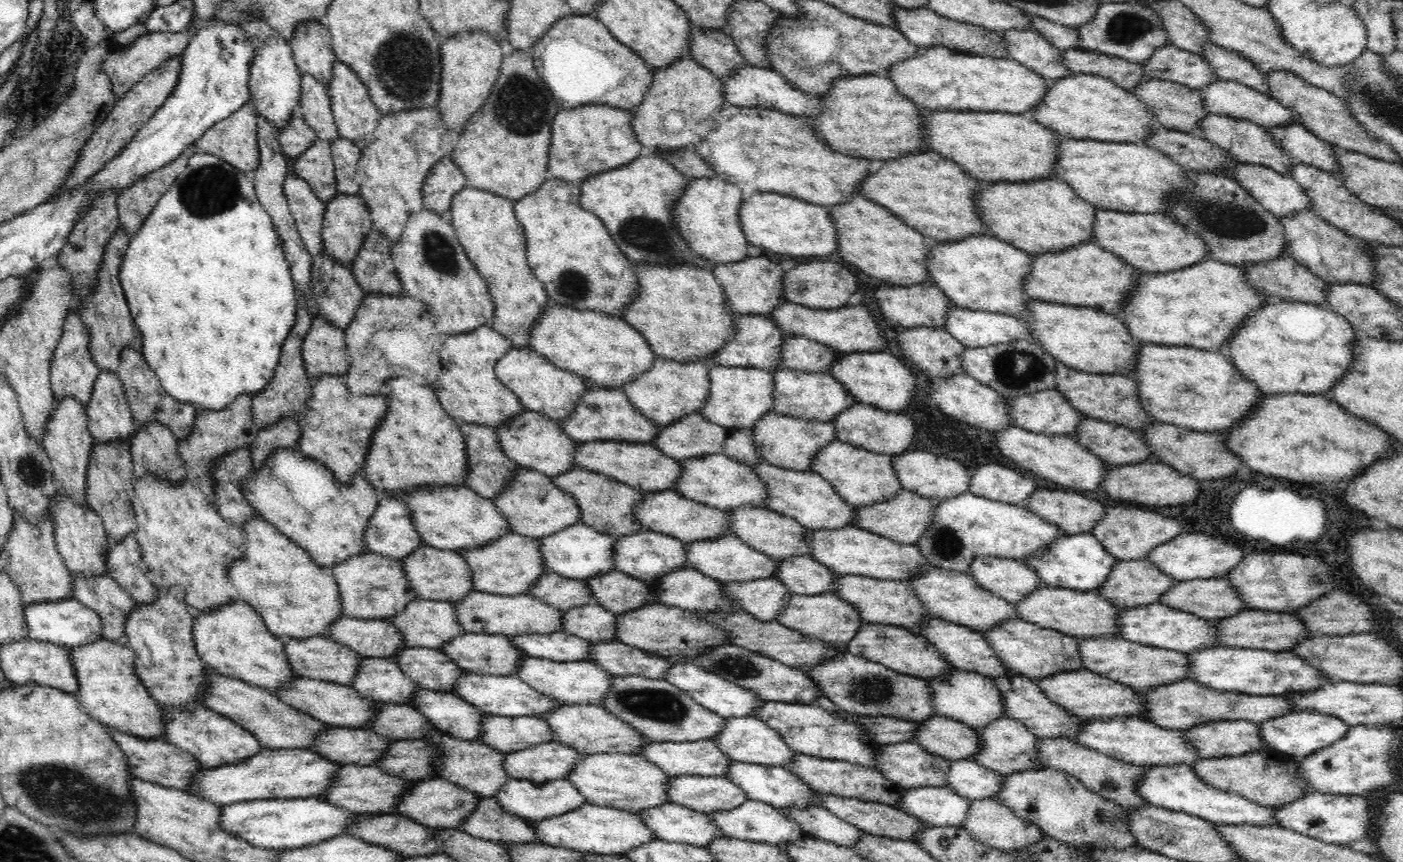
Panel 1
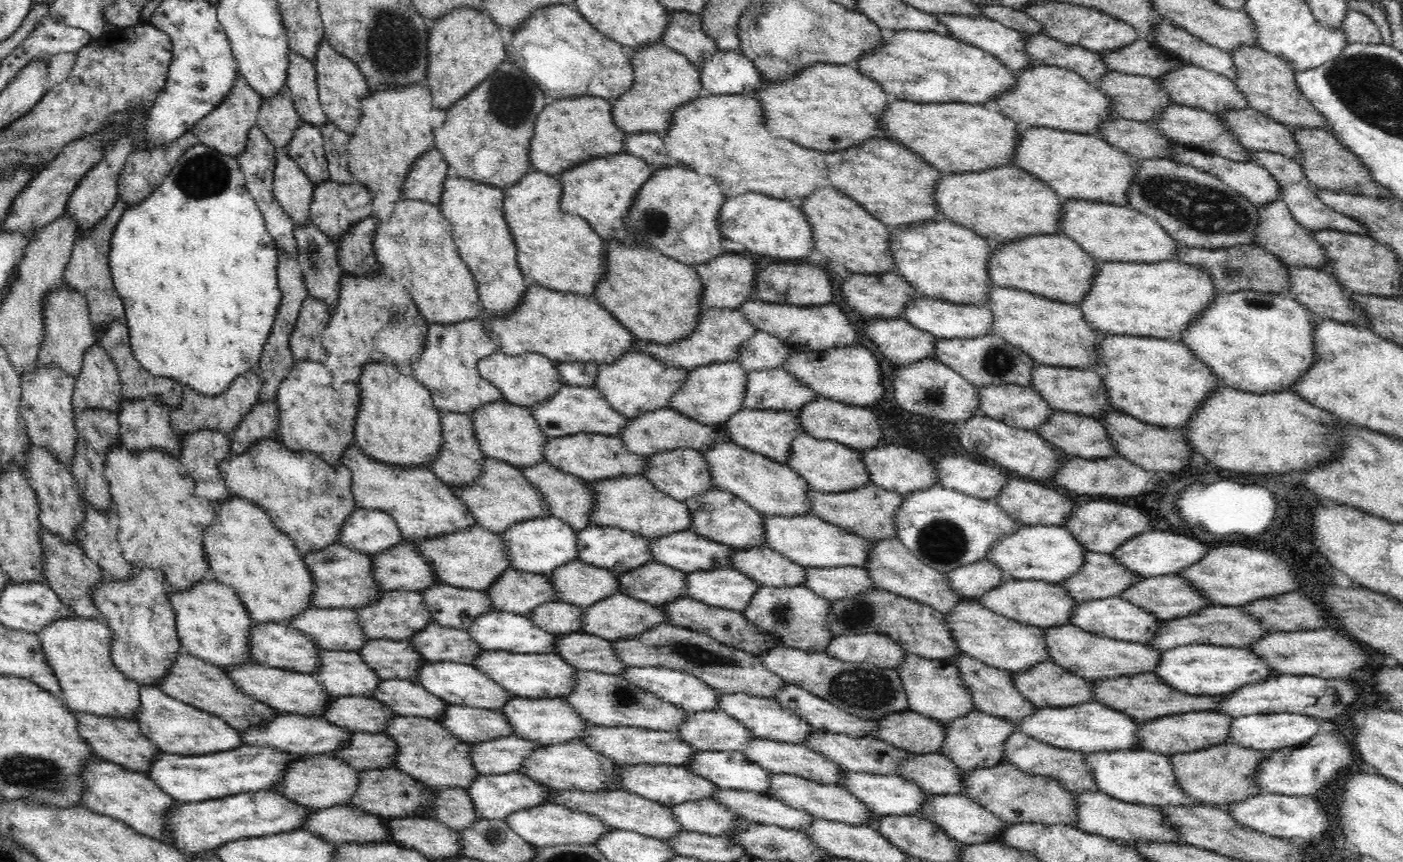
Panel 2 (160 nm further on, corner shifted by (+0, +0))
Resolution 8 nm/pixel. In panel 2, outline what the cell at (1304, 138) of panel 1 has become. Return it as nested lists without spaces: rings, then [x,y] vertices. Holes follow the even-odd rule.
[[[1252,107],[1226,109],[1218,115],[1225,122],[1225,127],[1233,136],[1237,136],[1239,143],[1247,150],[1270,151],[1298,160],[1300,147],[1286,125]]]

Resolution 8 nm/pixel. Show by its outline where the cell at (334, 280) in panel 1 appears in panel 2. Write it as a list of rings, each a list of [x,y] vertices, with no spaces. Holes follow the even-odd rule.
[[[310,220],[303,225],[295,225],[293,233],[297,248],[296,259],[299,261],[300,270],[310,295],[318,301],[324,301],[329,308],[335,307],[338,304],[338,296],[340,296],[340,279],[344,274],[338,262],[336,243],[332,242],[326,233],[318,230],[318,227]]]

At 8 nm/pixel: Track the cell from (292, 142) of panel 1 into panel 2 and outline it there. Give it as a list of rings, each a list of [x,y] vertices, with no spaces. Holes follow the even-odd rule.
[[[286,88],[273,97],[261,99],[261,109],[255,125],[278,149],[288,146],[300,123],[301,118]]]

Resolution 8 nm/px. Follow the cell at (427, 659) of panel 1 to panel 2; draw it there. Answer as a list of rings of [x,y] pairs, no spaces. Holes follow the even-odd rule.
[[[370,639],[357,652],[362,660],[382,679],[410,679],[417,682],[417,674],[423,660],[422,655],[408,641]]]

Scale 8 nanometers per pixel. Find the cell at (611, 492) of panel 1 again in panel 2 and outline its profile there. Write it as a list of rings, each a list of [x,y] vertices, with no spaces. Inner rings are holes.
[[[546,461],[539,462],[537,465],[522,467],[521,471],[524,478],[527,478],[532,486],[542,492],[542,497],[546,499],[546,505],[548,505],[552,517],[559,518],[576,531],[581,531],[591,523],[589,516],[596,508],[596,492],[593,492],[589,486],[591,481],[583,480],[573,474],[566,474]]]

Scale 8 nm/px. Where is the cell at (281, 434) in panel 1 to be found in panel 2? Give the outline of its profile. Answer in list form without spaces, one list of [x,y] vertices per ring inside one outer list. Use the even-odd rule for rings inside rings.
[[[259,400],[250,410],[250,414],[241,418],[242,422],[234,430],[234,434],[227,436],[230,440],[231,452],[244,452],[250,446],[254,446],[254,442],[262,439],[278,441],[278,436],[280,436],[279,415],[280,411],[278,411],[276,402],[260,402]]]

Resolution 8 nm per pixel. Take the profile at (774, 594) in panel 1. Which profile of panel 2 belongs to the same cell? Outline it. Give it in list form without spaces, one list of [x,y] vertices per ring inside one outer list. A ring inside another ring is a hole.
[[[730,567],[689,572],[685,583],[687,597],[739,613],[762,586],[758,580]]]

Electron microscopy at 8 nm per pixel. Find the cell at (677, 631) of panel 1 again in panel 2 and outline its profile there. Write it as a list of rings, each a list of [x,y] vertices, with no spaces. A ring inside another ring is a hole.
[[[620,591],[607,596],[596,604],[587,606],[583,609],[581,618],[583,618],[581,628],[583,628],[584,633],[604,638],[610,642],[638,636],[641,632],[657,624],[668,622],[660,607],[626,596]]]

